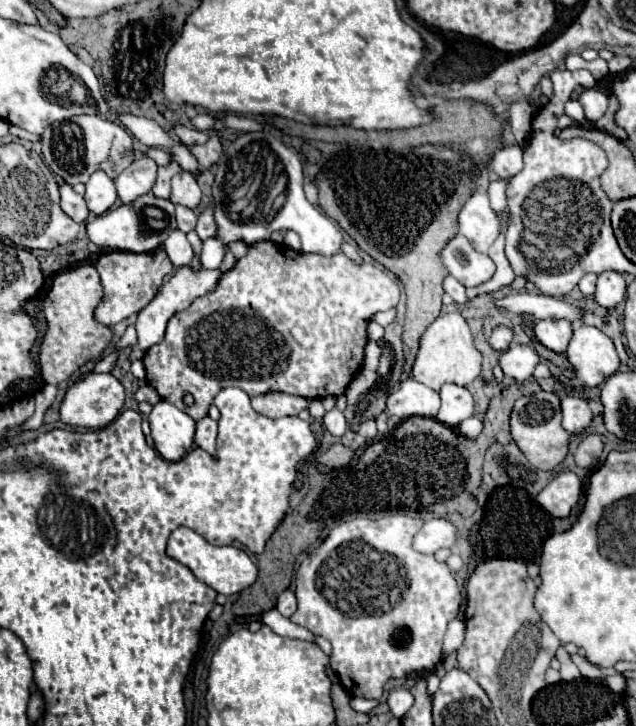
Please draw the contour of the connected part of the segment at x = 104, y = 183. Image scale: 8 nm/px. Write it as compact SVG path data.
M95 171L95 175L91 175L91 179L87 181L85 201L87 209L95 215L103 215L107 209L111 209L113 203L117 201L113 179L109 179L103 171Z

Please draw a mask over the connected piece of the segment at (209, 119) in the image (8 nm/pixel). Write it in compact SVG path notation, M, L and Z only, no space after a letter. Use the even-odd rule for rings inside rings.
M203 113L203 115L197 115L197 117L193 117L193 119L191 119L191 123L193 123L193 127L195 127L195 129L199 129L199 131L213 131L215 117L213 117L213 115L207 115L207 113Z

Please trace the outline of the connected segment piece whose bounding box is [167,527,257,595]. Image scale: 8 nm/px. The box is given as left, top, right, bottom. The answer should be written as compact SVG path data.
M179 527L173 531L173 535L169 537L169 543L167 543L167 555L177 559L179 563L187 565L199 581L203 581L205 585L209 585L211 589L215 589L217 593L223 593L223 595L239 593L239 591L247 589L249 585L253 585L253 581L257 579L257 565L251 561L251 557L243 549L237 549L231 545L215 547L215 545L207 543L195 531L191 531L189 527Z

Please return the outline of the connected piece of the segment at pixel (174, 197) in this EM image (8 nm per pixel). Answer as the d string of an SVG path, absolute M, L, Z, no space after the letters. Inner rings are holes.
M179 173L171 181L171 201L175 205L185 205L189 209L199 207L201 203L201 187L197 185L191 173Z

